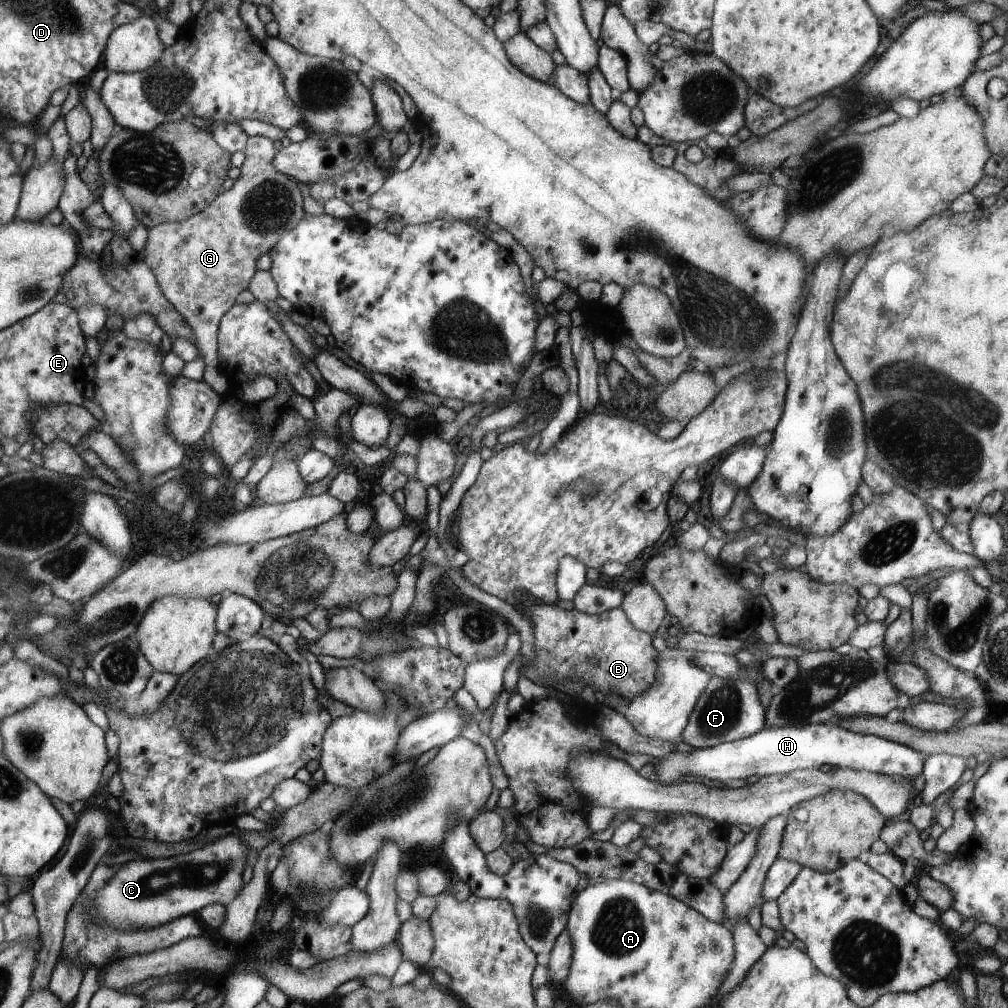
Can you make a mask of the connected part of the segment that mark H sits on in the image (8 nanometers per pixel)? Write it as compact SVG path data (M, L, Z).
M823 722L823 723L812 723L812 724L803 724L803 725L792 725L792 726L776 726L772 725L770 727L764 727L762 730L759 730L758 732L755 732L754 734L751 734L750 736L744 737L743 739L738 739L735 741L725 742L719 745L716 745L715 747L706 747L705 749L694 749L690 754L686 754L685 752L678 752L677 750L672 751L666 758L661 759L660 762L656 764L653 764L655 767L655 771L658 774L658 782L660 781L662 784L672 784L672 783L684 783L682 782L682 778L684 776L701 776L704 778L710 778L714 780L719 780L720 782L726 782L726 780L736 780L739 778L750 778L753 774L758 774L761 777L766 775L775 775L775 774L784 774L789 773L790 771L796 770L796 769L818 769L822 765L830 765L832 768L840 767L840 768L851 768L851 769L858 769L873 773L878 773L881 775L896 775L897 777L902 778L914 778L914 776L919 776L919 779L921 779L921 774L923 772L923 764L925 763L925 758L913 748L910 748L909 746L898 744L897 742L892 742L889 740L886 740L885 738L874 736L874 735L863 735L860 733L853 733L852 731L843 729L841 726L838 726L834 722Z

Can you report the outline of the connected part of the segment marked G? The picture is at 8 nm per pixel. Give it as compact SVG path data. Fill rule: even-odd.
M262 135L249 136L244 148L245 161L241 174L232 188L225 191L200 213L185 221L168 221L149 229L145 249L136 256L146 261L156 274L157 281L166 298L182 314L195 336L195 346L204 360L204 381L219 395L231 389L218 358L218 332L226 313L236 304L236 296L247 289L258 270L259 258L278 246L279 241L289 230L305 218L302 210L302 192L294 180L280 173L274 166L277 156L274 142Z

